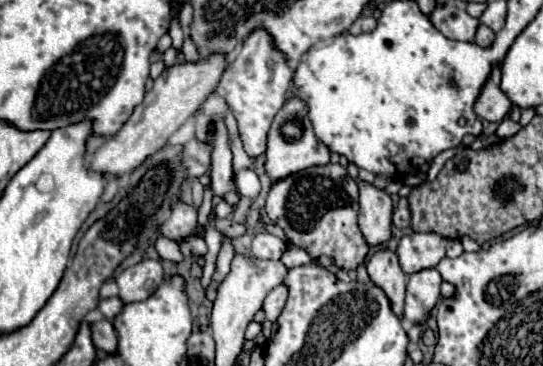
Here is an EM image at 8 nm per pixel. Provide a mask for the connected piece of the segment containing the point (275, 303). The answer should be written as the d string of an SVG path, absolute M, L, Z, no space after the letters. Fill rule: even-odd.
M281 284L277 286L275 290L271 290L263 302L263 312L265 312L265 320L261 322L263 326L263 336L269 338L271 336L271 328L273 328L273 322L277 320L277 316L281 314L281 308L285 306L285 300L287 300L287 288Z

